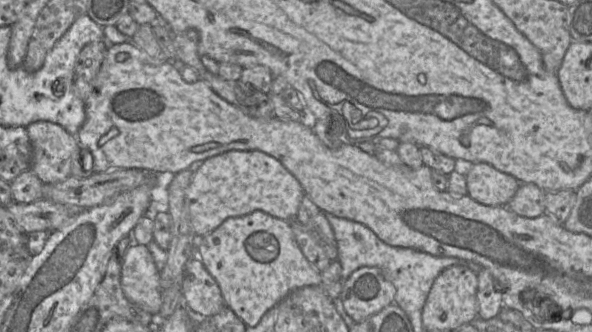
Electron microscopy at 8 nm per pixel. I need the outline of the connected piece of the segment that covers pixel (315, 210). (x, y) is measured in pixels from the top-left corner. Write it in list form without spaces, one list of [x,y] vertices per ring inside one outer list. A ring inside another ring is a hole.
[[[306,195],[302,199],[295,220],[314,236],[331,262],[337,260],[336,239],[325,213]]]

